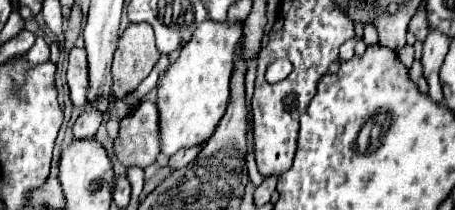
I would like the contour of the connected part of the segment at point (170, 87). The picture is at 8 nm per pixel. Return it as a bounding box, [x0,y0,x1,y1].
[157,19,241,157]

